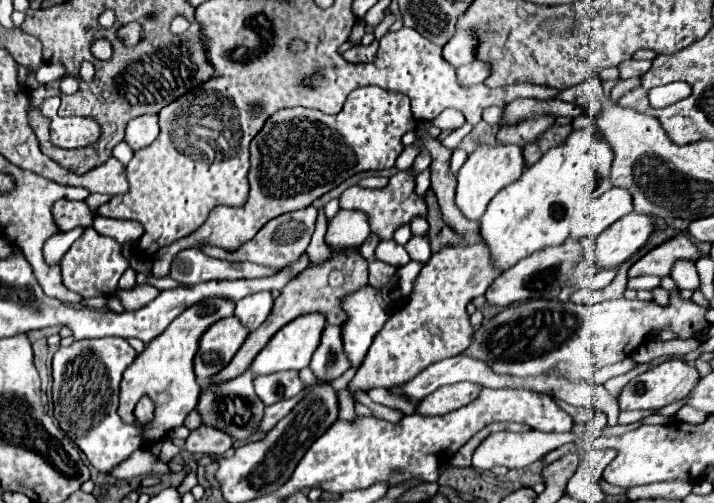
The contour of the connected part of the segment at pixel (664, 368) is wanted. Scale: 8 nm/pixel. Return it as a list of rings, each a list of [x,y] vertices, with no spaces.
[[[670,360],[664,364],[658,364],[642,374],[638,374],[634,380],[630,380],[626,384],[626,388],[622,390],[618,404],[620,410],[640,410],[640,408],[662,408],[666,404],[678,402],[682,398],[686,398],[686,394],[690,392],[690,388],[694,386],[694,382],[698,380],[698,370],[688,364],[688,362],[680,362],[680,360]]]

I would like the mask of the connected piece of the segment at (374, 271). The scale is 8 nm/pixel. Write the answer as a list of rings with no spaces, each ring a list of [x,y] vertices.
[[[374,260],[369,264],[368,282],[376,289],[387,284],[398,268],[382,261]]]

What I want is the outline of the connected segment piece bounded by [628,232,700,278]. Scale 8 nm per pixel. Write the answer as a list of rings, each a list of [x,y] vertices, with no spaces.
[[[676,234],[668,242],[648,250],[638,262],[634,262],[628,270],[628,276],[642,276],[642,274],[654,274],[654,276],[668,276],[672,264],[680,258],[698,260],[698,250],[692,240],[688,240],[684,234]]]

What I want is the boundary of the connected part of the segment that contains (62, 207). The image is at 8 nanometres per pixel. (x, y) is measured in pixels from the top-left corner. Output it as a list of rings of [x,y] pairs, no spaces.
[[[58,200],[58,204],[54,206],[54,218],[56,222],[60,222],[58,226],[68,232],[74,226],[80,224],[92,224],[92,212],[86,208],[85,201]]]

